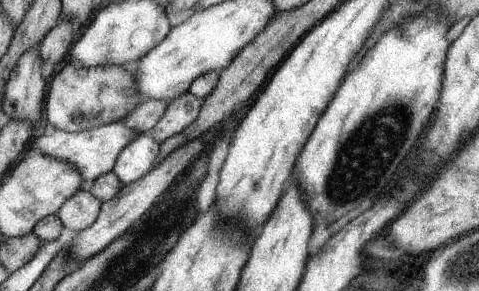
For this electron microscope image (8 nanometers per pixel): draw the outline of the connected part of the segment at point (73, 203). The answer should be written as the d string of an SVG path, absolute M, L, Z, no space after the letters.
M88 188L79 190L58 210L57 216L65 228L81 232L97 220L101 203Z

